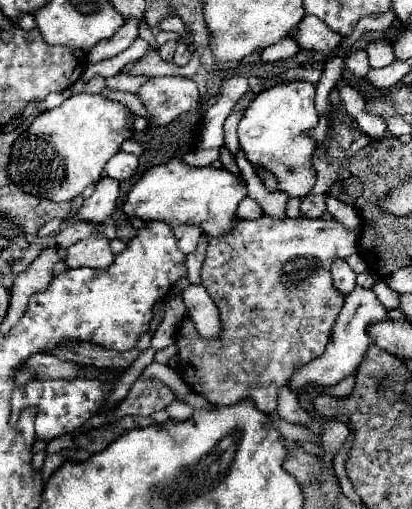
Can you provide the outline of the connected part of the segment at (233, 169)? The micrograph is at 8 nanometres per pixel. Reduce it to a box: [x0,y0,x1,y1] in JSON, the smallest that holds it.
[222,146,241,178]

